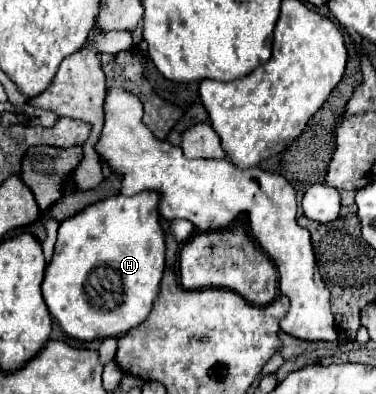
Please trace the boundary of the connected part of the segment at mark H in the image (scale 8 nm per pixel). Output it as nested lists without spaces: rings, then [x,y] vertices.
[[[156,192],[110,196],[60,224],[54,254],[42,280],[42,296],[50,314],[58,320],[68,336],[84,342],[104,340],[110,336],[120,338],[124,332],[140,324],[152,310],[152,302],[160,292],[166,258],[164,230],[158,222],[158,200],[160,196]]]

